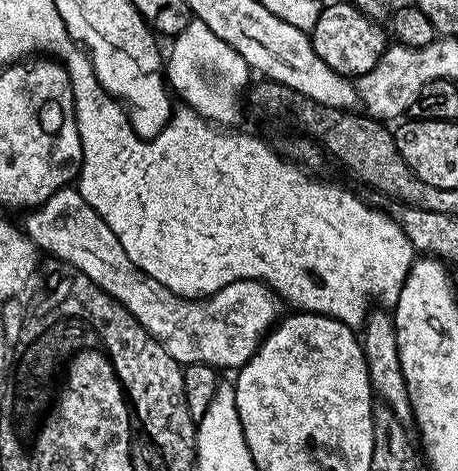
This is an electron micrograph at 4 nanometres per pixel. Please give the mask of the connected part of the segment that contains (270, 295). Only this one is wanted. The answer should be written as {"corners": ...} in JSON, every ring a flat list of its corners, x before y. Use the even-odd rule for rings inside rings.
{"corners":[[70,185,55,192,47,202,40,203,26,215,29,216,26,217,25,223,23,222,23,234,38,252,50,251,55,258,65,262,62,264,68,265,72,270,82,271,87,278,95,281,97,287,104,289,108,295,112,295,117,302,125,306,131,317,135,317,135,321,139,321,139,325,147,329,147,333,151,333,151,337,155,337,159,345,163,345,163,349,167,349,167,353,171,353,171,357,175,357,175,361,182,365,205,363,218,369,244,367,282,314,283,303,277,292,269,284,261,283,257,279,235,281,203,299,184,299,167,289,167,285,159,285,155,277,143,273,143,269,139,269,135,261,127,257,127,249,123,249,123,245,119,245,119,237,111,233,111,225,107,225,107,221,103,221,103,217,99,217,99,213,95,213,91,205,87,205,76,186]]}

